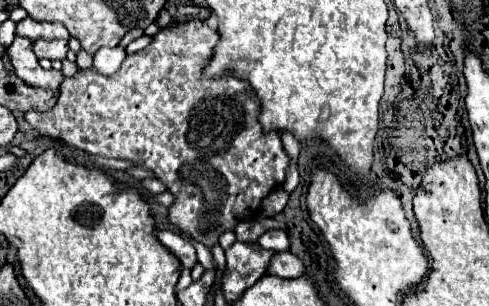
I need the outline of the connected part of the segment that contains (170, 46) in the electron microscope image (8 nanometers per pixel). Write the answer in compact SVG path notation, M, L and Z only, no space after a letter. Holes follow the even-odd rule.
M190 20L178 28L160 30L150 46L128 54L120 70L112 76L102 76L94 68L88 68L78 70L72 78L64 78L54 108L46 112L30 110L26 112L26 120L42 136L64 140L72 148L104 158L128 158L152 170L176 196L168 214L170 222L196 242L212 248L220 234L234 230L240 220L259 217L262 198L268 196L270 190L282 186L290 166L290 156L282 146L280 134L264 132L258 122L260 102L252 88L244 80L232 78L232 74L220 78L204 76L204 68L216 44L218 32L202 20ZM242 178L250 178L250 186L244 190L238 188Z

